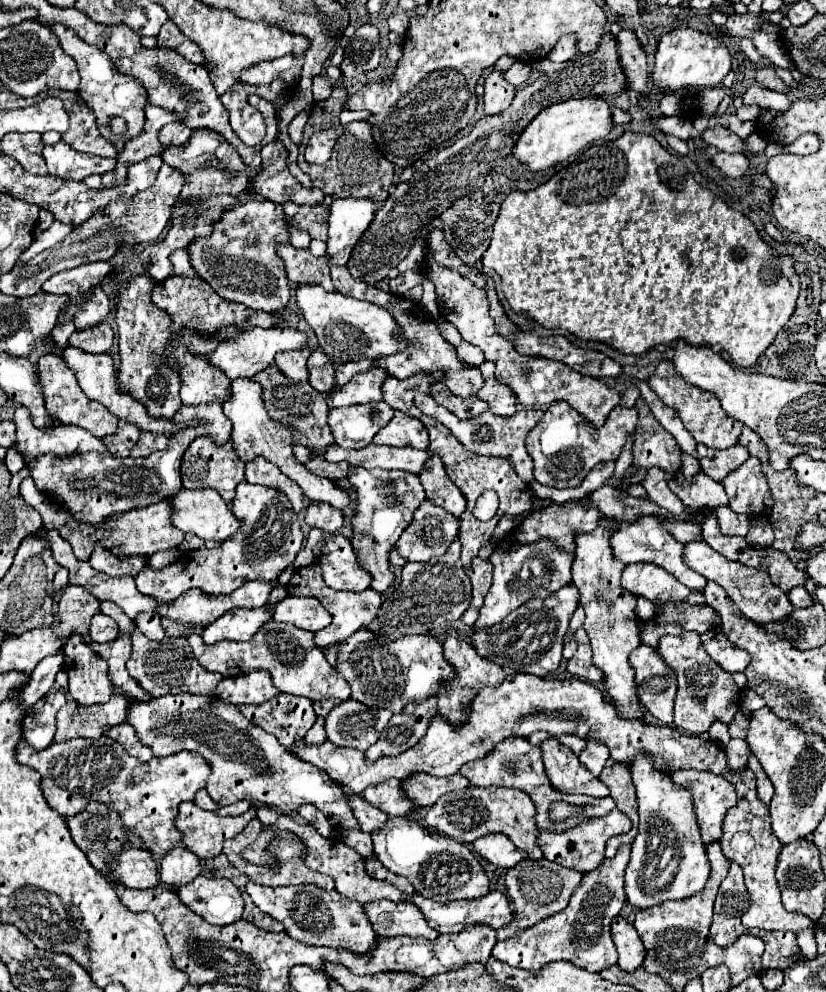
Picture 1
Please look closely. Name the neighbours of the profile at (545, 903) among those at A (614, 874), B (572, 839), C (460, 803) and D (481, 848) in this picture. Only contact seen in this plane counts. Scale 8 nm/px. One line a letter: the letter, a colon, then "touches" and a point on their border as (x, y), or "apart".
A: touches (546, 918)
B: touches (563, 865)
C: touches (534, 859)
D: touches (516, 864)

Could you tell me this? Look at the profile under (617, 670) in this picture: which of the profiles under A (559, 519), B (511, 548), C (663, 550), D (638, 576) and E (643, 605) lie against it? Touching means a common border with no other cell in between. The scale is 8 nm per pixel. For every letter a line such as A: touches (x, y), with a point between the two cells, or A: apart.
A: touches (581, 534)
B: touches (571, 567)
C: touches (610, 544)
D: touches (624, 587)
E: touches (635, 606)

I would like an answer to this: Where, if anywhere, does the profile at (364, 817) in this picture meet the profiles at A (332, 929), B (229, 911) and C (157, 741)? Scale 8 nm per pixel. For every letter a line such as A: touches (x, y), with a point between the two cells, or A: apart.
A: apart
B: apart
C: touches (352, 808)

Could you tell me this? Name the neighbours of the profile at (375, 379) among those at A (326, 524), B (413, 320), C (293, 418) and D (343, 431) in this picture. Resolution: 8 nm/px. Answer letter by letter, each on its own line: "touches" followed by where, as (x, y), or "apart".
A: apart
B: touches (384, 369)
C: touches (326, 402)
D: touches (356, 404)

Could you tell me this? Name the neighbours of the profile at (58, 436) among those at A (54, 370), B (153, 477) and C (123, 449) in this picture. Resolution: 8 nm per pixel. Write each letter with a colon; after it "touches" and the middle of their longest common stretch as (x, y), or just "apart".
A: touches (80, 427)
B: touches (67, 458)
C: touches (104, 444)

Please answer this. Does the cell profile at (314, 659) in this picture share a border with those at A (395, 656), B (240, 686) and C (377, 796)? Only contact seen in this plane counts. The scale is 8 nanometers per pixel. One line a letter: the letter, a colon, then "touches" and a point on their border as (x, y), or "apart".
A: touches (344, 679)
B: touches (254, 670)
C: apart

